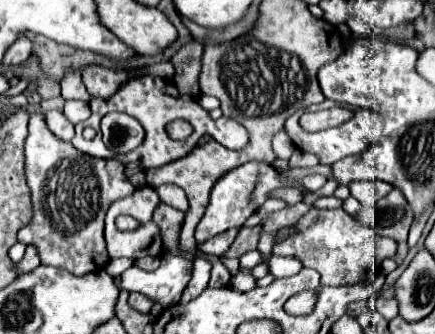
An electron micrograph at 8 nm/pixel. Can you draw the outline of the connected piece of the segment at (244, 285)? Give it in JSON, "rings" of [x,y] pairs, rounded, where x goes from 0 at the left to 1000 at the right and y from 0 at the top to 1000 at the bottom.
{"rings":[[[554,802],[554,808],[540,820],[540,832],[531,838],[531,862],[545,862],[545,868],[554,868],[554,874],[577,868],[577,862],[586,862],[586,856],[591,856],[591,838],[577,826],[577,808],[568,808],[568,802]]]}

